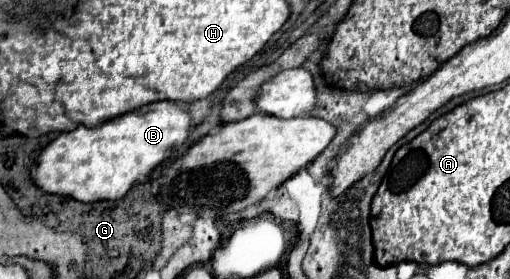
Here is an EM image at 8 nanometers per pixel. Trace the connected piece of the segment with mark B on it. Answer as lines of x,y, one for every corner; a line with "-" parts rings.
174,101
150,103
98,127
78,125
74,131
60,133
42,149
30,167
30,175
34,185
44,193
72,197
80,203
116,201
124,197
136,181
148,177
156,165
168,159
170,151
188,139
192,127
184,105

